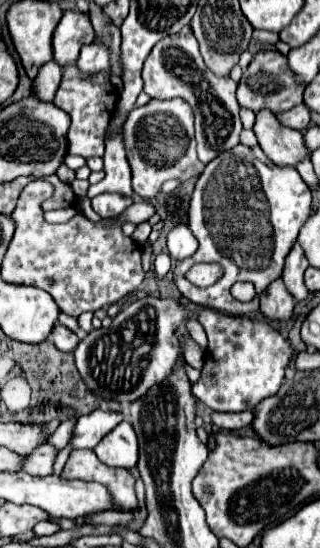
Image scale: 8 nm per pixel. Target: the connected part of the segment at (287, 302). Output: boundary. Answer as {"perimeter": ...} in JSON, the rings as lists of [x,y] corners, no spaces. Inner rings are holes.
{"perimeter":[[[275,280],[269,288],[261,294],[261,314],[269,320],[283,320],[287,322],[293,314],[295,300],[283,286],[283,280]]]}

